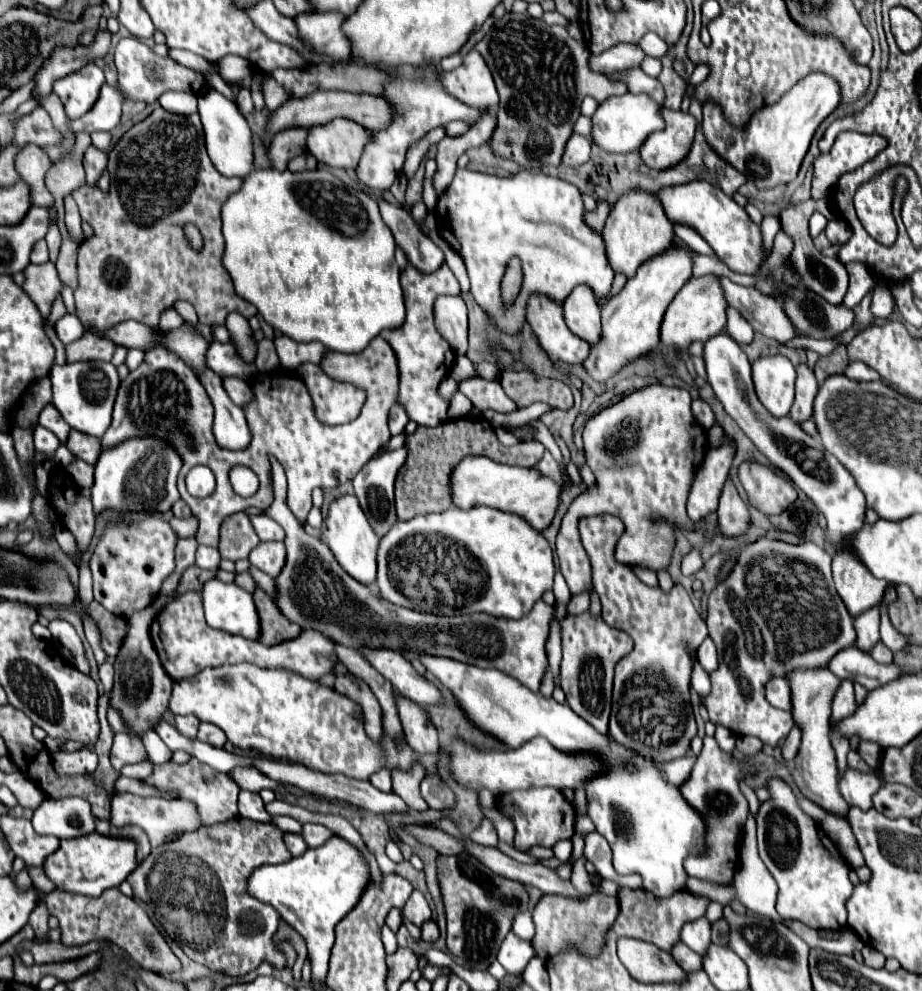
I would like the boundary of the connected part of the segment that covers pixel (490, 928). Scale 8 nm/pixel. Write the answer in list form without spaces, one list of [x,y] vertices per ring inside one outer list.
[[[462,853],[458,857],[438,857],[438,877],[444,895],[446,915],[448,915],[448,931],[446,945],[448,951],[462,959],[462,963],[470,969],[488,969],[496,959],[496,953],[504,941],[504,937],[512,929],[512,919],[518,911],[528,909],[528,891],[520,881],[504,879],[492,873],[478,859]]]

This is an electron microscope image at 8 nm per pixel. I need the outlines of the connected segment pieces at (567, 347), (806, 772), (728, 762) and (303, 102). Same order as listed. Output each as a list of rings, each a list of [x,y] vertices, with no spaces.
[[[532,295],[528,301],[528,323],[552,361],[572,365],[582,363],[588,357],[590,345],[566,327],[562,305],[554,305],[542,295]]]
[[[828,667],[818,669],[794,669],[786,675],[786,681],[790,685],[790,697],[792,697],[792,717],[796,727],[802,731],[802,743],[798,749],[798,755],[794,759],[792,767],[792,781],[802,791],[804,797],[808,797],[812,803],[822,807],[828,813],[848,817],[850,805],[842,799],[838,791],[838,767],[836,767],[836,755],[830,743],[830,715],[832,715],[832,699],[842,683]]]
[[[704,737],[702,753],[698,755],[690,777],[680,785],[680,793],[686,803],[704,819],[706,823],[706,841],[708,851],[706,855],[688,857],[684,861],[684,869],[688,877],[696,877],[702,881],[712,881],[718,885],[728,885],[734,877],[736,857],[738,857],[738,843],[744,829],[744,819],[748,815],[748,801],[740,791],[740,781],[746,777],[754,777],[756,767],[748,761],[738,761],[732,753],[726,753],[718,747],[714,737]]]
[[[316,91],[306,97],[294,97],[286,101],[278,111],[272,113],[270,117],[270,133],[278,133],[288,127],[304,127],[310,129],[314,125],[326,125],[332,119],[344,117],[350,119],[366,129],[384,129],[390,123],[390,103],[382,97],[376,95],[366,95],[366,93],[348,93],[348,91]]]

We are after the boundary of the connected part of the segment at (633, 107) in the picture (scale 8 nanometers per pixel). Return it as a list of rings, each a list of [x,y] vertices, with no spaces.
[[[626,93],[626,95],[620,95],[620,97],[610,97],[604,103],[600,103],[598,111],[592,115],[592,123],[594,123],[592,139],[602,149],[606,149],[610,153],[636,151],[636,149],[642,147],[642,143],[646,141],[646,137],[650,133],[664,129],[662,105],[656,103],[652,97],[648,97],[644,93],[642,95]]]

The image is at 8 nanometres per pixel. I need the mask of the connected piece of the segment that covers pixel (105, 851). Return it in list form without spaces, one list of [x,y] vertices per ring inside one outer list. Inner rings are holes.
[[[94,831],[86,837],[62,841],[60,849],[46,859],[44,871],[56,883],[58,889],[98,897],[102,895],[102,891],[110,887],[118,887],[136,867],[138,867],[138,859],[136,859],[134,839],[108,837],[108,835],[100,835]]]

